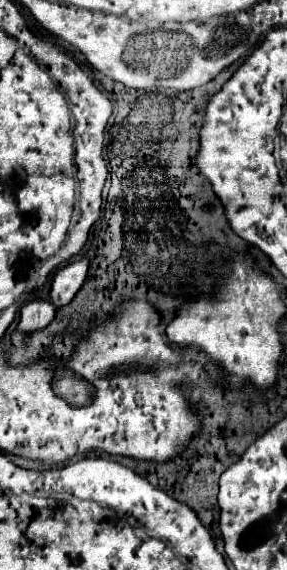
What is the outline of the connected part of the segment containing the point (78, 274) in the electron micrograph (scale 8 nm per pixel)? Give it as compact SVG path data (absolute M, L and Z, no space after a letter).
M83 257L55 271L51 283L51 301L55 307L71 303L71 299L77 295L87 277L87 269L89 269L89 259Z

